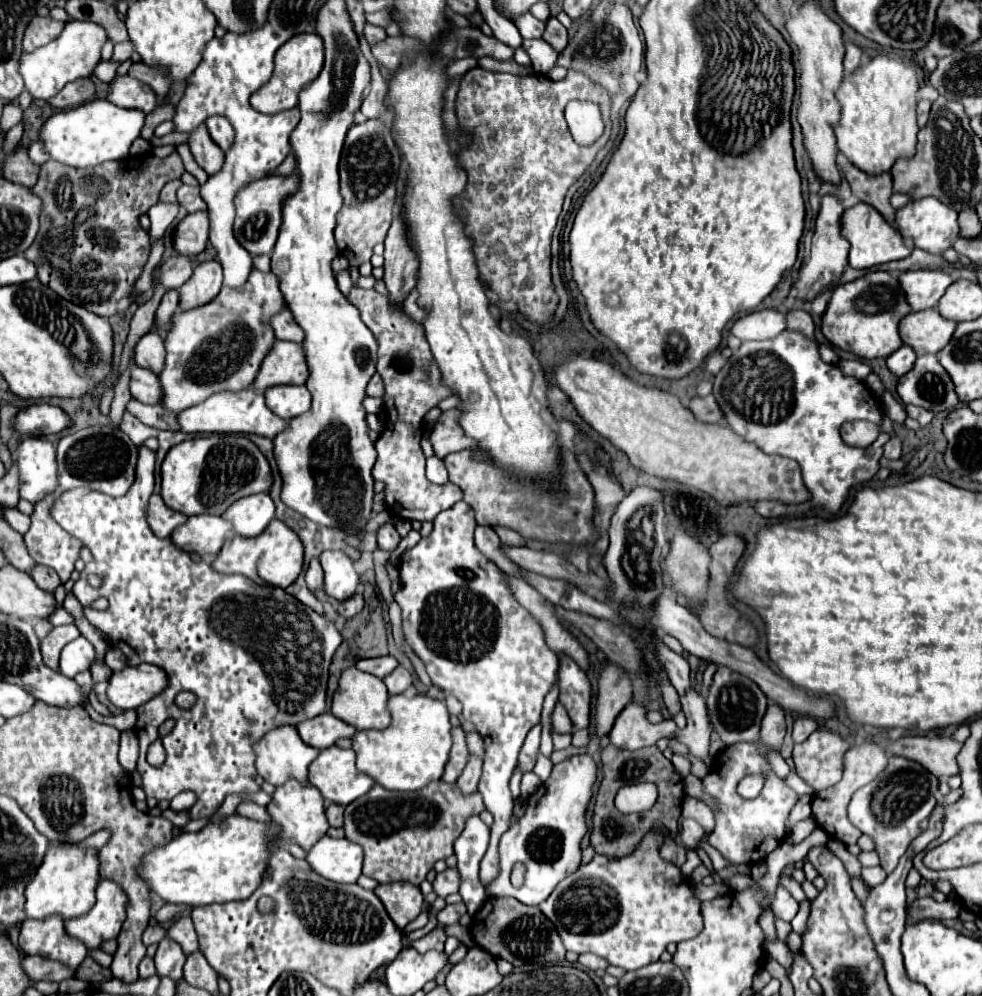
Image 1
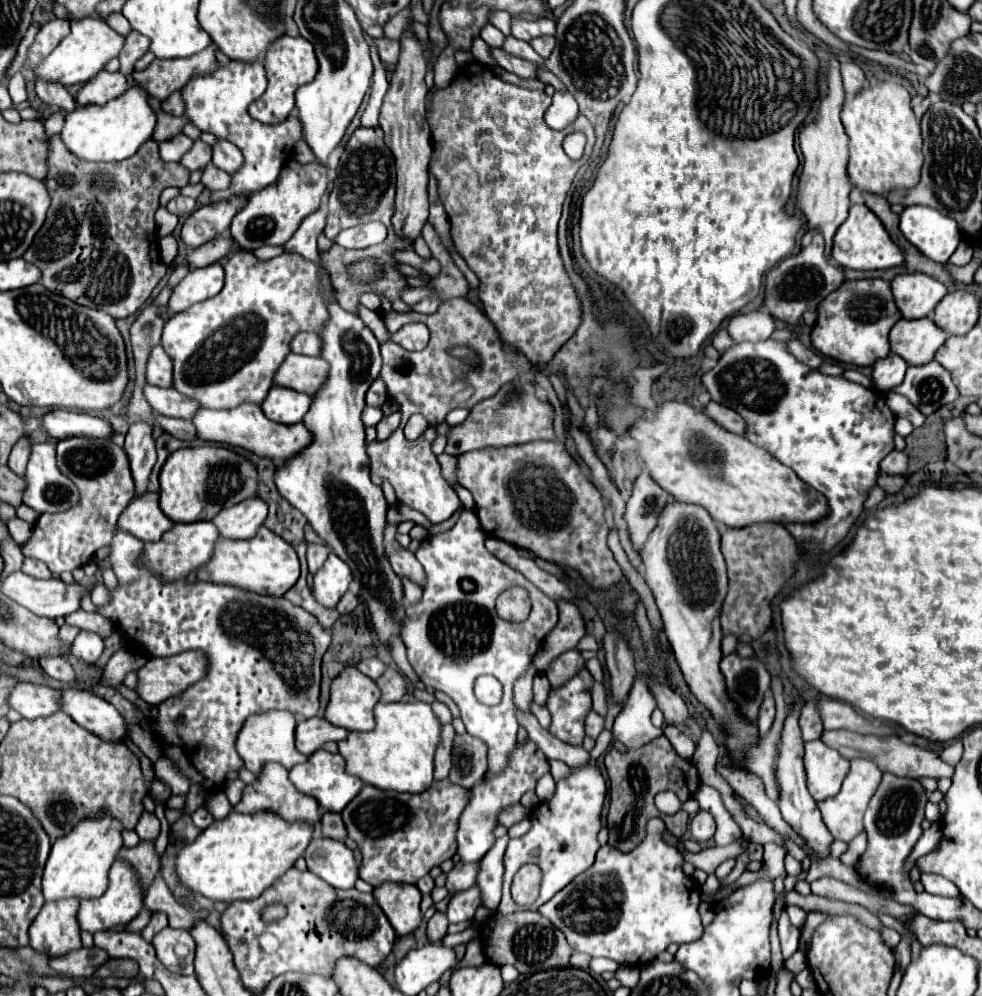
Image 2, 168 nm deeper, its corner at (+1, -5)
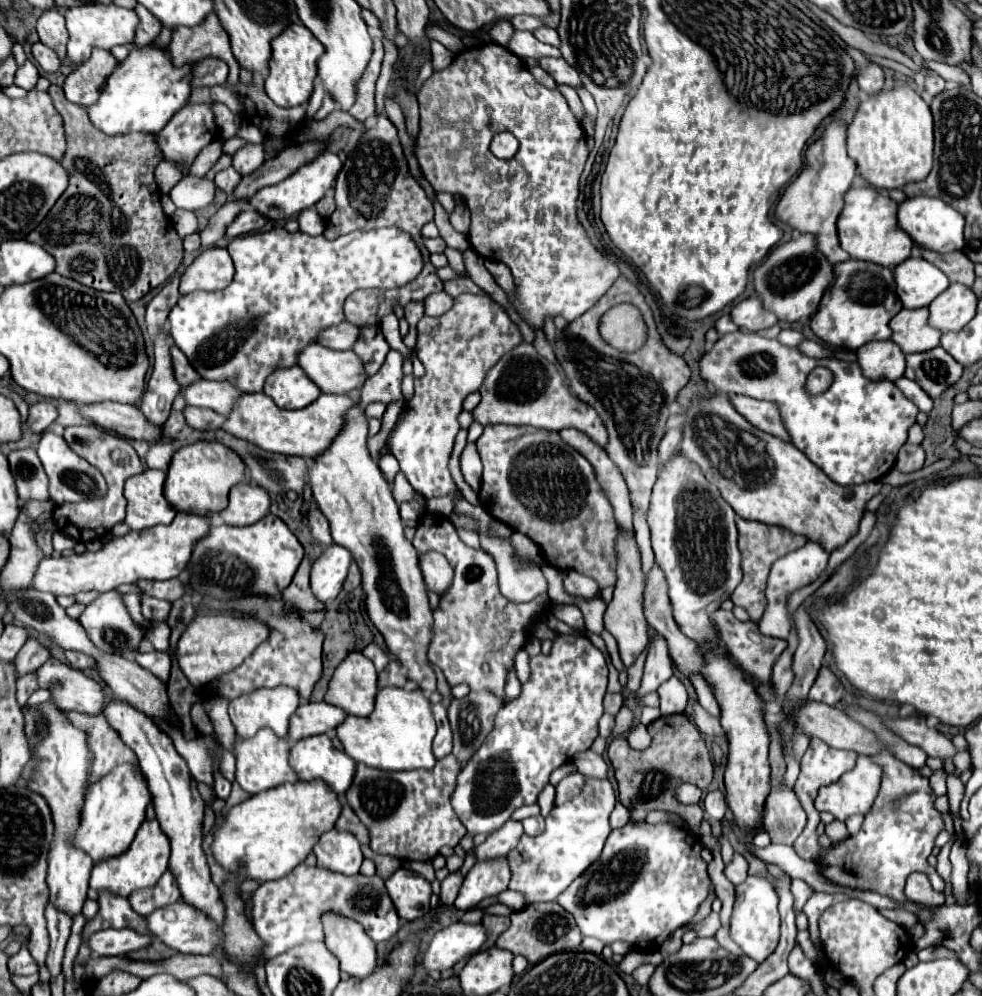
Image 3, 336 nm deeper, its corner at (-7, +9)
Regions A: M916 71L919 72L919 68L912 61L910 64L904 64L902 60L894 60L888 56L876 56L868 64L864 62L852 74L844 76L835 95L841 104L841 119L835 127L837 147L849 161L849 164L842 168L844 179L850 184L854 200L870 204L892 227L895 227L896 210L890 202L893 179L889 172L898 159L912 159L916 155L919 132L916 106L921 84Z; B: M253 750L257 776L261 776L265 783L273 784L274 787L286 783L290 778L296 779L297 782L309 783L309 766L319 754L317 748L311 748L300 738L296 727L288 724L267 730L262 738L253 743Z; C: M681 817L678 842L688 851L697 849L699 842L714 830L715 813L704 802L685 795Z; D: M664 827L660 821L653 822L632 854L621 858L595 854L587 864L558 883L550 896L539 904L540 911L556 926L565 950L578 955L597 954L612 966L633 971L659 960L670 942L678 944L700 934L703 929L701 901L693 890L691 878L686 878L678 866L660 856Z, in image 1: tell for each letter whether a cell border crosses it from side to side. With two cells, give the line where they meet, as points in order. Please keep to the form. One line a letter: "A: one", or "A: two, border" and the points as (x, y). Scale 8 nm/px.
A: two, border (849, 163), (852, 163), (868, 174), (888, 173)
B: one
C: two, border (682, 819), (686, 817), (695, 819), (707, 834)
D: one

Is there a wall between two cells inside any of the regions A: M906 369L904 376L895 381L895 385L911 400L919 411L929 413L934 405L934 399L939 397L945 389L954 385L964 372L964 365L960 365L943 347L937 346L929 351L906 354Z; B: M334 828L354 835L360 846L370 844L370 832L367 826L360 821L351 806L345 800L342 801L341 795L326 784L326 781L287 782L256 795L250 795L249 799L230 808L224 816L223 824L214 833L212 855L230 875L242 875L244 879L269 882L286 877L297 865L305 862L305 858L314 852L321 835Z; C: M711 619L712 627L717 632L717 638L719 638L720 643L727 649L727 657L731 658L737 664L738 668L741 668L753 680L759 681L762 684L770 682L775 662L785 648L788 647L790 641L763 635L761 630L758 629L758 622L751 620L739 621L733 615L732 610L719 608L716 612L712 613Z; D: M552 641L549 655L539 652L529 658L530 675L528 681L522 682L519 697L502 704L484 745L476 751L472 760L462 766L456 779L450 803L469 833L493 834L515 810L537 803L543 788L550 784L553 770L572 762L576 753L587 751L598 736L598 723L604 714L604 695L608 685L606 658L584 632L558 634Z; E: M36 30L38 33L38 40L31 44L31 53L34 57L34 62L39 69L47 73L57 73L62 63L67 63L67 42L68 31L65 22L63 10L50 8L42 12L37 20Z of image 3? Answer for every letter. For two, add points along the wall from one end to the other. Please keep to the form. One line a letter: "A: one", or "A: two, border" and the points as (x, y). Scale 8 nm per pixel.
A: two, border (904, 376), (914, 380), (933, 399)
B: two, border (342, 801), (339, 816), (334, 824), (335, 827)
C: one
D: one
E: two, border (38, 40), (46, 44), (63, 62)

